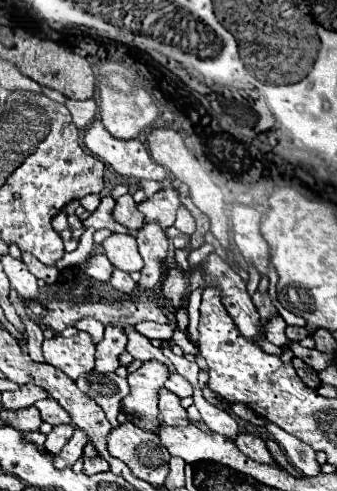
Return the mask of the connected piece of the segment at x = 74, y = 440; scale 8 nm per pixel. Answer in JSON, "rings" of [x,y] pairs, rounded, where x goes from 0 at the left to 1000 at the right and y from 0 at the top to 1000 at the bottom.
{"rings":[[[223,870],[223,882],[217,890],[205,894],[205,902],[187,910],[187,919],[163,931],[163,951],[169,955],[193,955],[193,951],[211,951],[240,927],[246,927],[246,910],[270,902],[270,894],[258,890],[258,882],[246,882],[246,874],[228,874]]]}

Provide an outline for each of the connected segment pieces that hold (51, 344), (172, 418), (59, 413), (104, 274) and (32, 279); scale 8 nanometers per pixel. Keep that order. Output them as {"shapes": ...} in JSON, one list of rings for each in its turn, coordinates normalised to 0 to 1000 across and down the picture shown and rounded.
{"shapes":[[[[228,678],[205,690],[163,682],[128,695],[128,727],[139,739],[199,760],[211,772],[228,772],[240,760],[276,752],[282,699],[264,678]]],[[[490,788],[472,792],[472,853],[490,866],[531,870],[531,866],[561,866],[555,837],[537,829],[537,817],[519,800],[496,796]]],[[[151,809],[128,813],[128,817],[110,817],[104,829],[122,837],[122,849],[128,857],[151,862],[151,866],[181,866],[181,862],[211,862],[211,849],[205,841]]],[[[276,519],[264,527],[264,536],[258,536],[258,560],[264,564],[312,576],[312,572],[323,572],[329,556],[335,556],[335,540],[312,519]]],[[[27,515],[3,523],[3,536],[9,536],[9,548],[15,548],[33,580],[56,593],[56,601],[62,601],[74,613],[104,613],[104,609],[116,605],[110,564],[80,552],[74,536],[56,532],[56,527],[39,527]]]]}

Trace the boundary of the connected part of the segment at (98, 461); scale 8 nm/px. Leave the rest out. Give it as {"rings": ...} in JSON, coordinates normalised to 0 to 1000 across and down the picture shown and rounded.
{"rings":[[[300,929],[279,933],[249,931],[243,959],[255,967],[279,967],[282,963],[323,959],[323,945]]]}

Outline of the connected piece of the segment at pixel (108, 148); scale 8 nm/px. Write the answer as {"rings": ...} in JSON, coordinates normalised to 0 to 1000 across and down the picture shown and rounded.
{"rings":[[[294,242],[264,255],[246,291],[252,291],[258,308],[270,308],[282,320],[294,320],[318,336],[329,336],[365,360],[389,360],[407,369],[454,365],[472,373],[484,373],[496,365],[496,344],[448,324],[424,287],[341,283],[300,255]]]}

